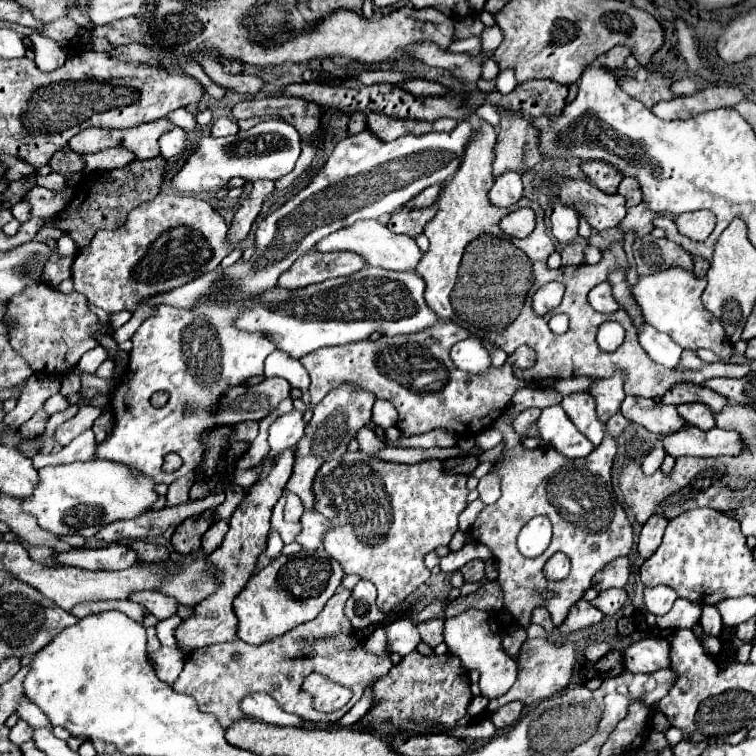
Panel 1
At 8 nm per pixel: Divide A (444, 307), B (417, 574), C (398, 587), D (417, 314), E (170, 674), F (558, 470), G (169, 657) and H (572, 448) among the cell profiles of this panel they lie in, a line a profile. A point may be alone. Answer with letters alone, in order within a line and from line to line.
A
B C
D
E G
F
H

